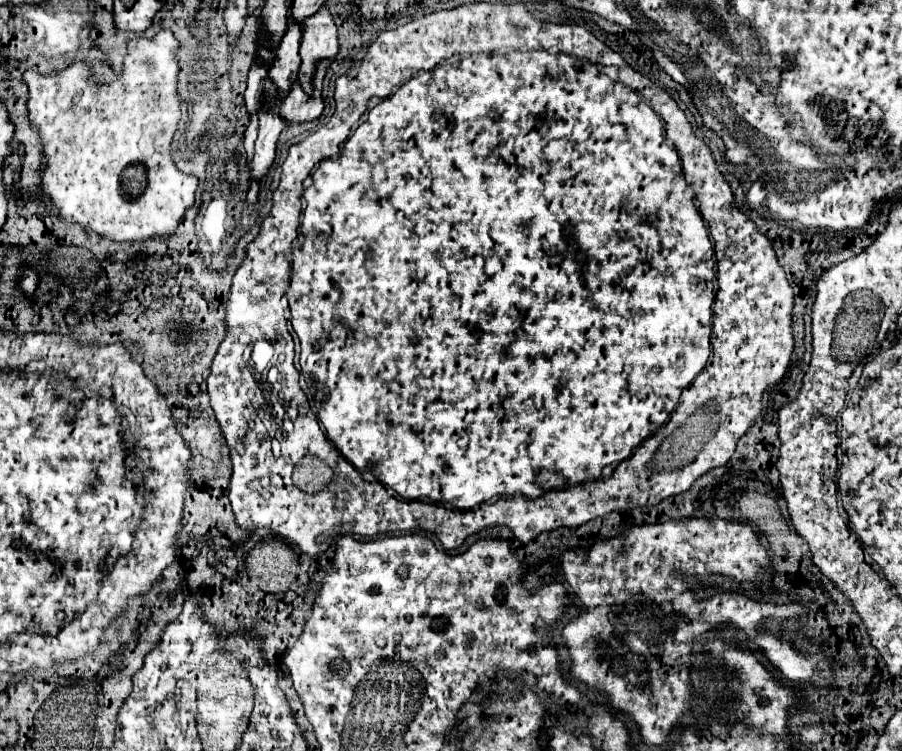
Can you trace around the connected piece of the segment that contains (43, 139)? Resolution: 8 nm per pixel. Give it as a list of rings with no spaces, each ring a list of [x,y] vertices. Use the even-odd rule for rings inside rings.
[[[160,30],[152,38],[130,40],[126,44],[122,72],[116,72],[116,80],[110,84],[96,84],[92,66],[88,62],[70,62],[62,72],[54,72],[54,74],[40,74],[34,70],[24,72],[24,84],[28,86],[28,92],[30,92],[28,118],[30,118],[30,126],[40,136],[42,160],[44,160],[44,168],[40,168],[40,172],[38,172],[40,174],[38,192],[42,194],[44,200],[48,200],[58,210],[60,220],[64,220],[66,224],[80,224],[88,232],[96,232],[112,242],[130,242],[130,244],[134,244],[134,242],[142,244],[148,238],[156,238],[156,236],[170,238],[176,232],[178,222],[184,216],[184,212],[194,206],[194,194],[198,188],[198,178],[194,174],[186,174],[186,172],[178,170],[172,160],[172,144],[170,142],[172,142],[172,138],[178,130],[178,124],[180,124],[180,94],[178,94],[178,68],[180,66],[178,66],[178,58],[176,58],[178,50],[180,50],[180,42],[174,38],[174,34],[170,30]]]

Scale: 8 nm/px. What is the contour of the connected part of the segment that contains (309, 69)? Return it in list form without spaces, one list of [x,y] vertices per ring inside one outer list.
[[[322,6],[316,14],[308,16],[302,24],[302,42],[300,42],[300,82],[302,88],[310,94],[310,78],[314,76],[314,62],[322,58],[334,58],[338,54],[338,36],[334,16]]]

